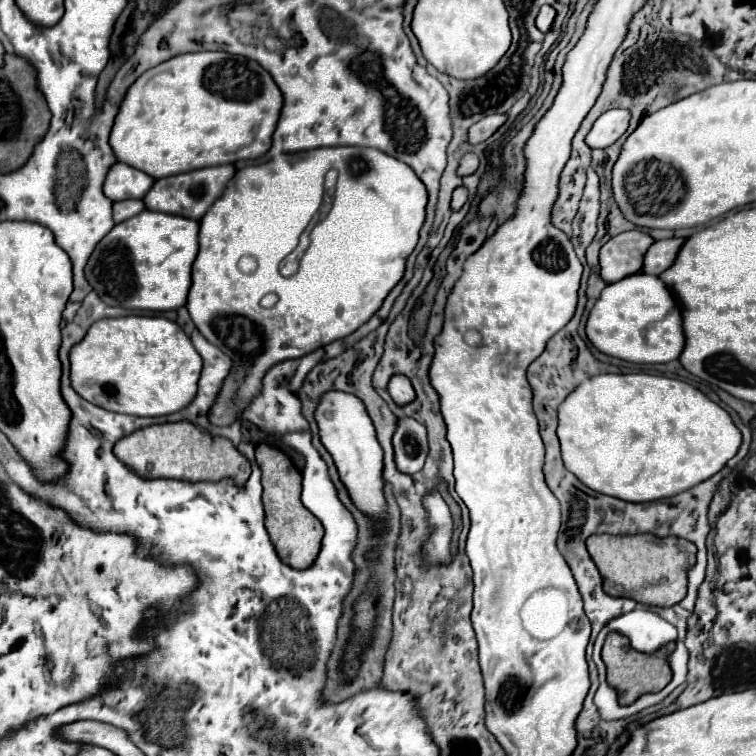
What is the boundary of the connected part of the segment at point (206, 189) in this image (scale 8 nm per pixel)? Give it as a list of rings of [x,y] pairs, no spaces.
[[[218,165],[218,167],[206,167],[206,169],[198,169],[198,171],[188,171],[188,173],[156,179],[154,187],[144,197],[146,209],[182,215],[182,217],[200,221],[202,215],[216,203],[216,199],[222,197],[224,189],[226,189],[228,181],[234,177],[234,173],[236,173],[234,165]]]

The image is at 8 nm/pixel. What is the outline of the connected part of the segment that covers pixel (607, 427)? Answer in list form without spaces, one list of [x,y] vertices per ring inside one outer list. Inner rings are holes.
[[[636,373],[636,375],[596,375],[592,379],[586,379],[582,385],[578,385],[562,403],[562,407],[558,409],[558,439],[562,445],[562,459],[564,465],[570,473],[574,473],[586,487],[598,491],[598,493],[606,493],[610,497],[618,497],[622,501],[654,501],[654,499],[666,499],[672,495],[678,495],[706,479],[710,479],[712,475],[716,475],[726,463],[728,459],[732,459],[738,453],[738,447],[742,443],[742,435],[738,431],[738,427],[732,423],[728,411],[724,411],[720,405],[716,405],[714,401],[710,401],[700,389],[678,381],[678,379],[670,379],[664,375],[646,375],[646,373]]]

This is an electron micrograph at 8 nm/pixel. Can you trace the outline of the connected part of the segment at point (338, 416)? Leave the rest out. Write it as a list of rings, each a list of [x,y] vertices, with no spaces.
[[[328,391],[320,397],[316,407],[316,423],[320,429],[322,445],[332,455],[340,479],[346,485],[356,507],[368,515],[382,517],[384,515],[384,495],[382,495],[382,447],[378,445],[376,431],[370,415],[366,413],[364,403],[346,391]]]

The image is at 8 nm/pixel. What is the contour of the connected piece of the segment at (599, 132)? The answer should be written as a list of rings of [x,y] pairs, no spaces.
[[[610,109],[596,119],[594,127],[590,129],[590,133],[586,137],[586,143],[592,149],[610,147],[626,133],[628,125],[630,125],[630,111],[628,109]]]

